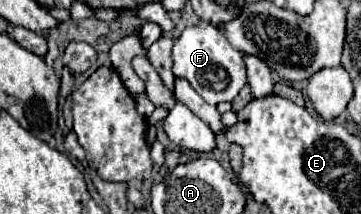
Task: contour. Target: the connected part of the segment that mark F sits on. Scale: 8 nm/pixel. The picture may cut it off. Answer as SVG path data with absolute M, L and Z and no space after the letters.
M203 22L185 28L183 34L175 40L171 56L175 78L185 78L207 104L217 106L219 102L231 102L239 94L239 90L247 84L243 54L235 50L231 42L223 36L223 32L213 24Z

